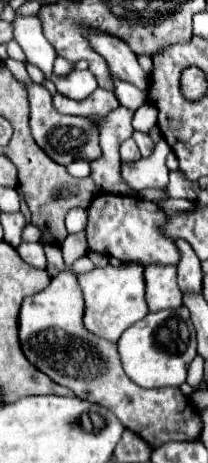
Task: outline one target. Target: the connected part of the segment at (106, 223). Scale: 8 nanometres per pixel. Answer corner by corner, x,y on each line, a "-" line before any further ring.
98,194
86,208
86,242
92,252
114,256
118,260
140,260
142,264
178,264
180,250
176,250
174,240
162,234
160,226
166,222
166,214
148,200
136,196
118,194

